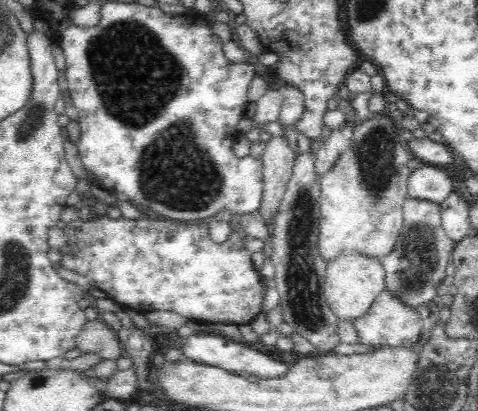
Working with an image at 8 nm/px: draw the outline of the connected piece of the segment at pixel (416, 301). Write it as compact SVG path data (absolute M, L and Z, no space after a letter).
M408 199L404 201L402 228L392 252L387 254L381 265L385 272L385 290L398 297L417 314L422 306L436 307L437 288L443 282L449 282L446 267L451 263L454 247L457 245L445 233L441 223L441 205L428 200Z

